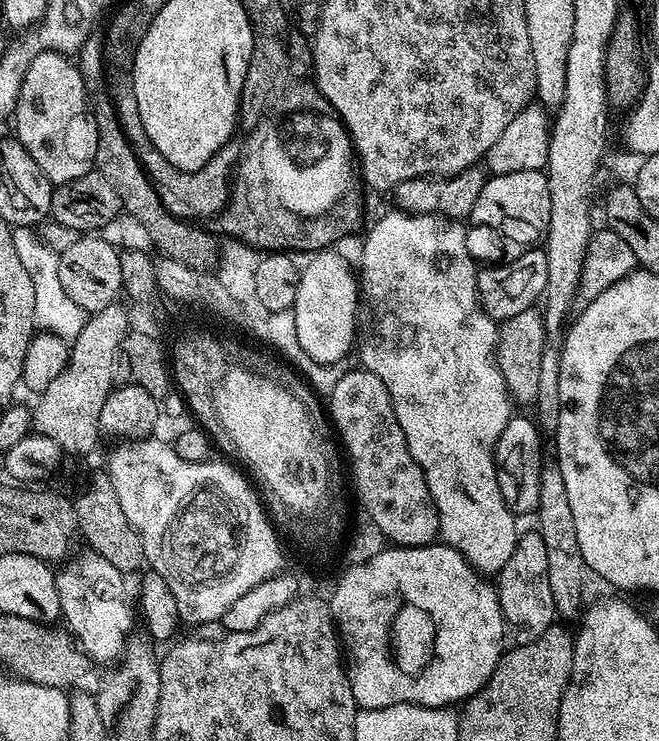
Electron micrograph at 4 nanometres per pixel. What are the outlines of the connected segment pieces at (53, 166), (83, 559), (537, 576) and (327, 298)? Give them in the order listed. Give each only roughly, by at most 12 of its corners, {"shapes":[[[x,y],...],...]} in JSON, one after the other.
{"shapes":[[[37,51],[15,139],[53,185],[93,171],[98,130],[65,53]],[[83,550],[56,572],[60,615],[93,661],[132,626],[125,573]],[[519,533],[494,584],[507,631],[529,644],[557,623],[546,542]],[[321,250],[300,269],[291,310],[318,364],[353,351],[358,276]]]}

